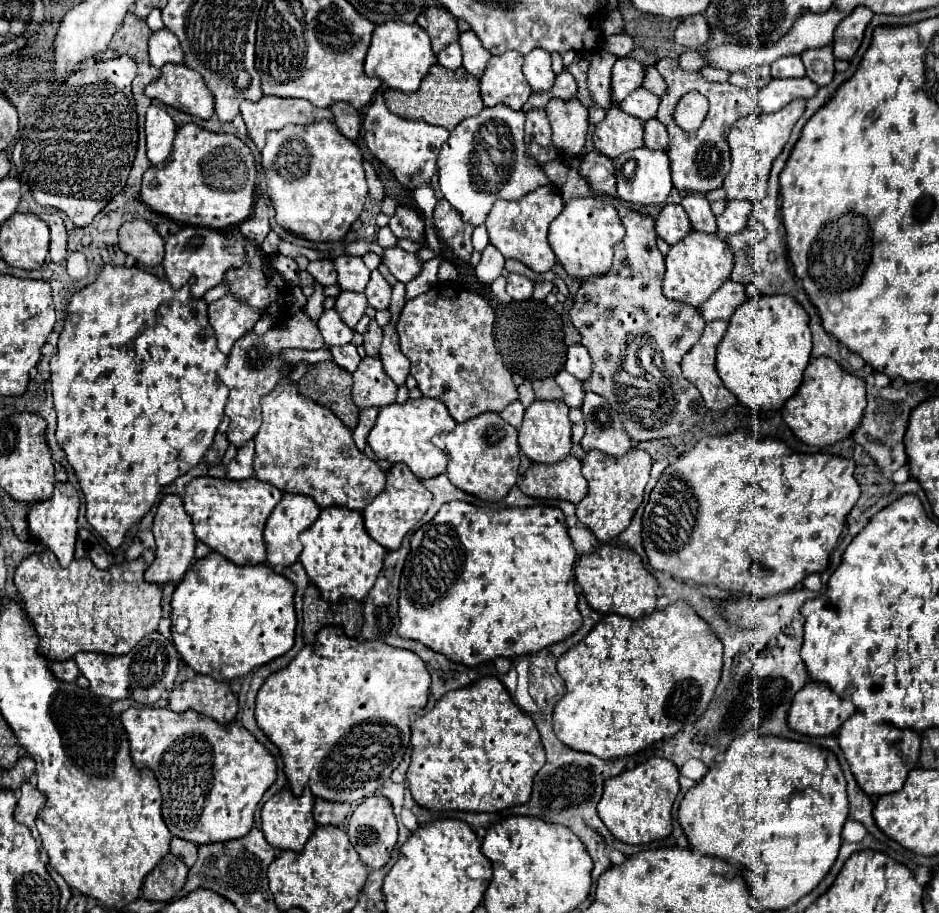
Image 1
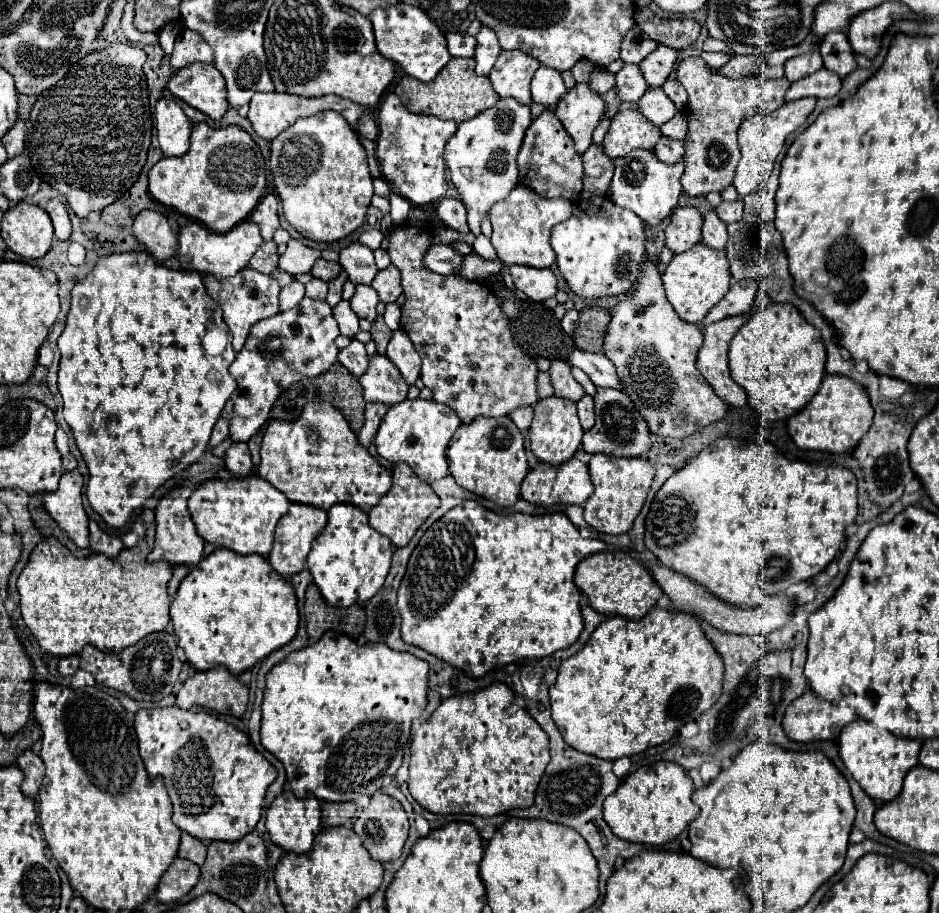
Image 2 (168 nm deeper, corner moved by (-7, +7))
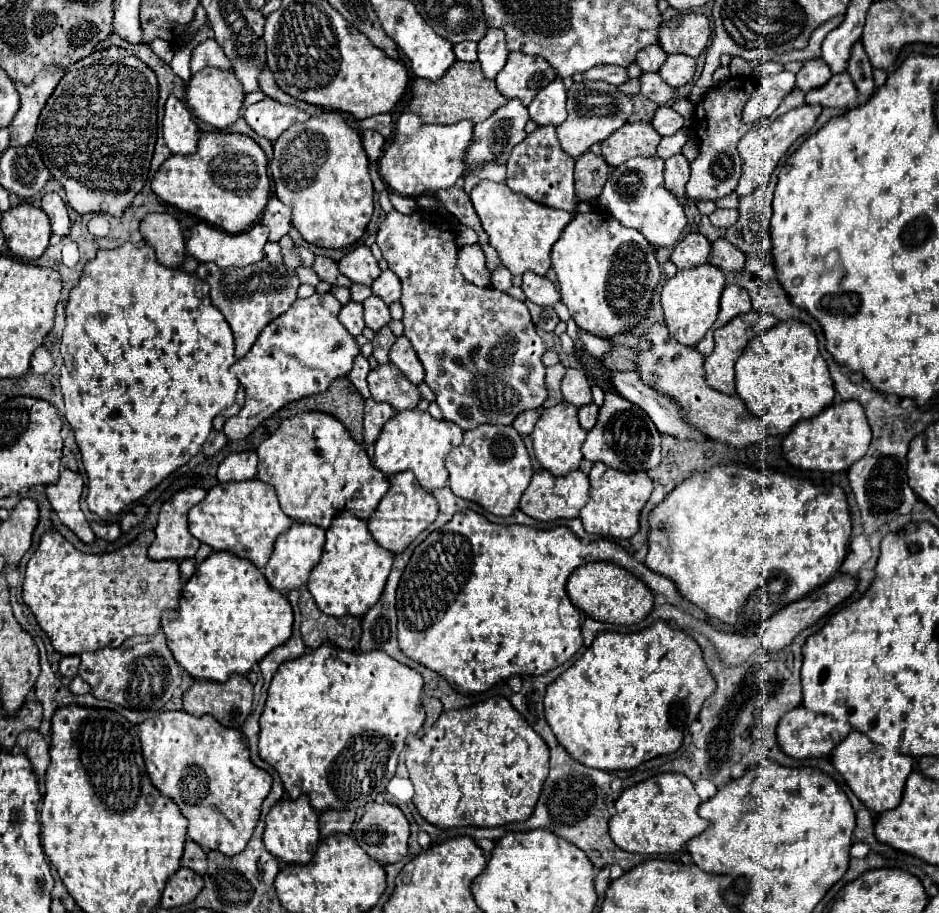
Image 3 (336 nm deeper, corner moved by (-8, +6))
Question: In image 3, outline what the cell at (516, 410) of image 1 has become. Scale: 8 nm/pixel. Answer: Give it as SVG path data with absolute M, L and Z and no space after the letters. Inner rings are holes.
M538 409L524 411L524 413L520 413L520 415L514 419L512 427L516 427L520 435L530 435L530 433L532 433L532 427L534 427L534 423L538 421L538 417L540 417L540 411L538 411Z

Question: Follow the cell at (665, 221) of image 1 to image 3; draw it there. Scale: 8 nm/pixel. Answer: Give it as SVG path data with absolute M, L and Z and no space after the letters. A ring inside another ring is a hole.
M684 233L672 249L672 261L678 269L690 269L708 261L710 241L702 233Z

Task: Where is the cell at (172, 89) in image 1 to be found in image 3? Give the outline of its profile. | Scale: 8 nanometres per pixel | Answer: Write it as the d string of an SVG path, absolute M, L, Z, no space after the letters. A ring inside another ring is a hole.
M202 69L200 73L192 75L190 81L186 83L186 103L192 109L192 113L202 119L204 123L216 127L216 129L226 129L240 117L240 107L244 101L244 91L240 81L234 77L232 71L226 69Z

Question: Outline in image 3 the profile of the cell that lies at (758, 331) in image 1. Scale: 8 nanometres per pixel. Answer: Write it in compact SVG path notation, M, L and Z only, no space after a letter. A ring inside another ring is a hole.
M788 319L754 337L736 365L736 393L756 413L774 435L788 433L798 421L814 417L828 407L834 397L834 383L828 373L828 363L818 351L818 341L810 325Z

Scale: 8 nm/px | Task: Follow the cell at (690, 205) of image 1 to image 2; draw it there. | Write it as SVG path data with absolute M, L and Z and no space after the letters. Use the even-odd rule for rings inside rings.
M709 212L703 218L703 244L713 250L725 250L727 228L715 212Z

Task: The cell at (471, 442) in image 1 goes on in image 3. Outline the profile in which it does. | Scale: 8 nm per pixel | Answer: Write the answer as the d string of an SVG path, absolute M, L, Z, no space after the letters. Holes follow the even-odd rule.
M478 425L476 429L464 431L464 441L462 441L462 445L454 447L454 449L448 453L446 469L450 471L448 485L450 485L450 489L452 489L458 497L470 499L470 501L482 505L486 511L490 511L490 513L494 513L494 515L500 515L500 517L512 515L512 513L518 509L520 497L522 497L524 489L528 487L530 477L532 477L532 473L534 473L534 471L532 471L530 457L528 457L528 451L526 451L526 445L524 445L524 441L520 439L518 431L516 431L512 425L508 425L508 427L500 427L500 425Z

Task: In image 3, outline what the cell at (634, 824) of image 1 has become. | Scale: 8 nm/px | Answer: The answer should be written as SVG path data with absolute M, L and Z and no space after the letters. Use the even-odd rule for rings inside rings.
M660 773L646 781L640 781L626 789L614 803L614 815L610 817L610 837L614 843L630 853L676 853L688 839L700 835L708 821L698 815L700 797L694 785L682 773Z

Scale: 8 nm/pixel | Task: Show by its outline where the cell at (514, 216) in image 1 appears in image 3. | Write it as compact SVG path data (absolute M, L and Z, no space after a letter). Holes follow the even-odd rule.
M480 181L472 189L470 199L484 231L490 235L490 245L496 249L500 261L510 269L510 273L522 275L524 271L534 271L538 275L546 275L550 269L550 249L558 241L562 229L570 223L572 215L568 211L530 201L528 197L508 189L506 183L494 181Z

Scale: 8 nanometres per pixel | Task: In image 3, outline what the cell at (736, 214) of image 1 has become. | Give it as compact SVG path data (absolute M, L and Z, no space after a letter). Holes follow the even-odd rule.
M716 209L710 215L710 221L716 227L732 227L738 221L738 209Z

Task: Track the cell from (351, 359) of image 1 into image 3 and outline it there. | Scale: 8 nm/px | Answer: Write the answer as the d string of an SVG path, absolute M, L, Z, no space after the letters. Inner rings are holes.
M360 353L356 355L356 361L354 361L354 367L352 371L348 373L348 379L352 381L352 385L362 393L364 399L370 397L370 391L368 391L368 383L366 383L366 377L370 373L370 365L368 365L368 359Z

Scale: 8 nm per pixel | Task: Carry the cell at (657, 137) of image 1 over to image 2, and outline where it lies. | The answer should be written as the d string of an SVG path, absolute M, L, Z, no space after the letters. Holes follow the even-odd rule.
M661 136L659 144L655 146L655 156L665 162L665 164L677 164L679 160L683 160L685 156L685 148L683 148L683 142L679 140L671 140L671 138L665 138Z

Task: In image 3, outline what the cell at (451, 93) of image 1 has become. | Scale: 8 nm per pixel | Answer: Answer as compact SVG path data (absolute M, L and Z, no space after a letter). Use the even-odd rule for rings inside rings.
M456 61L448 73L440 81L424 81L424 79L414 79L412 81L412 97L408 101L408 109L416 113L424 123L442 123L442 125L452 125L462 119L468 119L472 123L480 123L490 117L498 107L506 105L508 99L496 89L496 83L486 79L480 63L464 63Z

